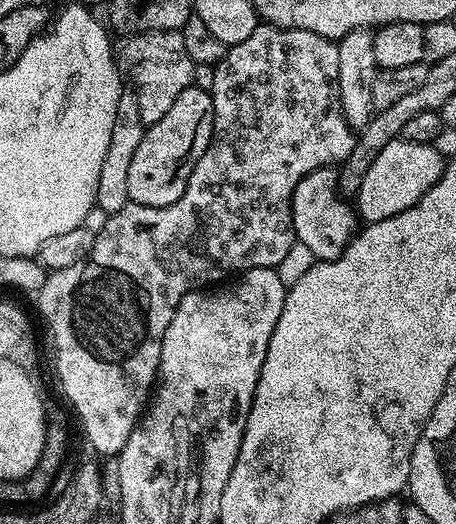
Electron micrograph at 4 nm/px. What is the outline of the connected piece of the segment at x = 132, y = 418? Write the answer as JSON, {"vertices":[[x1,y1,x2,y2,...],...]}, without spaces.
{"vertices":[[259,26,251,34,251,38,243,38,243,42,232,45,226,51,225,57,217,61,215,65,215,82,213,83,213,105,215,106,215,114,213,115,213,141,207,146,207,150,203,154,203,158,199,158,199,162,195,162,195,170,191,170,191,178,187,182,187,190,183,190,183,194,179,198,179,202,171,202,171,206,163,206,162,208,152,208,151,206,143,206,142,204,128,203,123,206,123,210,112,213,108,217,109,220,102,226,101,232,96,233,93,241,93,249,91,254,81,264,75,266,67,266,67,270,55,270,46,275,43,286,35,293,37,300,37,308,41,311,41,316,45,319,45,324,49,327,49,336,53,339,53,356,57,359,57,380,61,383,61,388,65,391,65,396,69,399,71,407,77,411,77,416,81,419,81,428,85,431,85,436,89,439,89,444,101,456,116,457,122,450,123,446,127,446,127,438,133,433,133,427,137,425,147,407,147,401,151,396,151,389,154,387,157,379,157,368,161,364,161,339,167,330,167,326,171,322,171,318,177,312,179,302,188,292,196,292,198,290,208,289,210,286,216,285,218,282,224,281,226,278,232,277,234,274,250,272,253,268,276,268,279,262,283,262,283,257,287,254,287,250,291,250,291,246,295,243,293,234,293,195,295,194,295,186,299,186,301,179,307,174,311,174,317,168,328,168,330,166,340,166,347,158,347,154,351,154,353,149,353,141,355,139,354,129,349,127,349,123,345,121,345,116,341,112,341,103,339,102,339,90,337,83,339,82,339,50,334,41,323,38,319,34,315,34,311,30,295,30,294,28,275,28,272,26]]}

